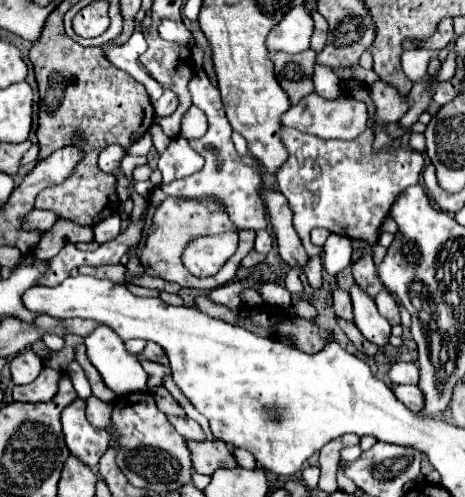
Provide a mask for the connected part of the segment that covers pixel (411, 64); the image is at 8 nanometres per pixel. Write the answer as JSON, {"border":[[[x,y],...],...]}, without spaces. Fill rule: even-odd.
{"border":[[[410,49],[404,51],[402,55],[402,69],[406,73],[406,77],[410,77],[412,81],[422,79],[422,75],[426,75],[426,67],[430,59],[438,59],[440,51],[434,49]]]}

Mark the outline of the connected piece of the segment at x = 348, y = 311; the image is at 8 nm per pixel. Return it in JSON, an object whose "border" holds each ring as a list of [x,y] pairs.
{"border":[[[342,289],[334,291],[334,313],[340,319],[352,321],[352,301],[350,301],[348,293],[342,291]]]}

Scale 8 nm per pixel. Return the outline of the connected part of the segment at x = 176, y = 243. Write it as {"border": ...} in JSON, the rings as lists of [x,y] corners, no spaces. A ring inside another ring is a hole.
{"border":[[[168,197],[154,213],[152,217],[152,227],[148,229],[148,237],[146,237],[146,243],[144,243],[144,249],[142,249],[142,255],[140,255],[140,263],[144,265],[146,273],[152,275],[152,277],[160,277],[160,279],[166,279],[166,281],[174,281],[178,283],[180,287],[186,287],[186,289],[198,289],[198,291],[212,291],[216,287],[222,287],[226,285],[230,279],[234,279],[236,275],[236,269],[240,265],[240,261],[248,255],[248,251],[254,247],[254,233],[244,233],[240,235],[240,243],[238,243],[238,251],[224,263],[224,267],[216,273],[216,275],[210,275],[206,279],[200,279],[200,277],[194,277],[192,273],[188,273],[180,261],[180,255],[186,247],[186,243],[194,237],[194,235],[210,235],[210,233],[216,233],[216,231],[232,231],[234,225],[232,221],[228,219],[228,213],[212,203],[212,201],[192,201],[192,199],[174,199],[174,197]]]}

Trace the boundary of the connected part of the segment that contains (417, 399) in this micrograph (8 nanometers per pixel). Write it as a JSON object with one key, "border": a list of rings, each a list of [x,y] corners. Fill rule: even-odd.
{"border":[[[396,385],[392,391],[396,393],[398,401],[408,405],[408,409],[412,411],[422,409],[422,391],[416,385]]]}

